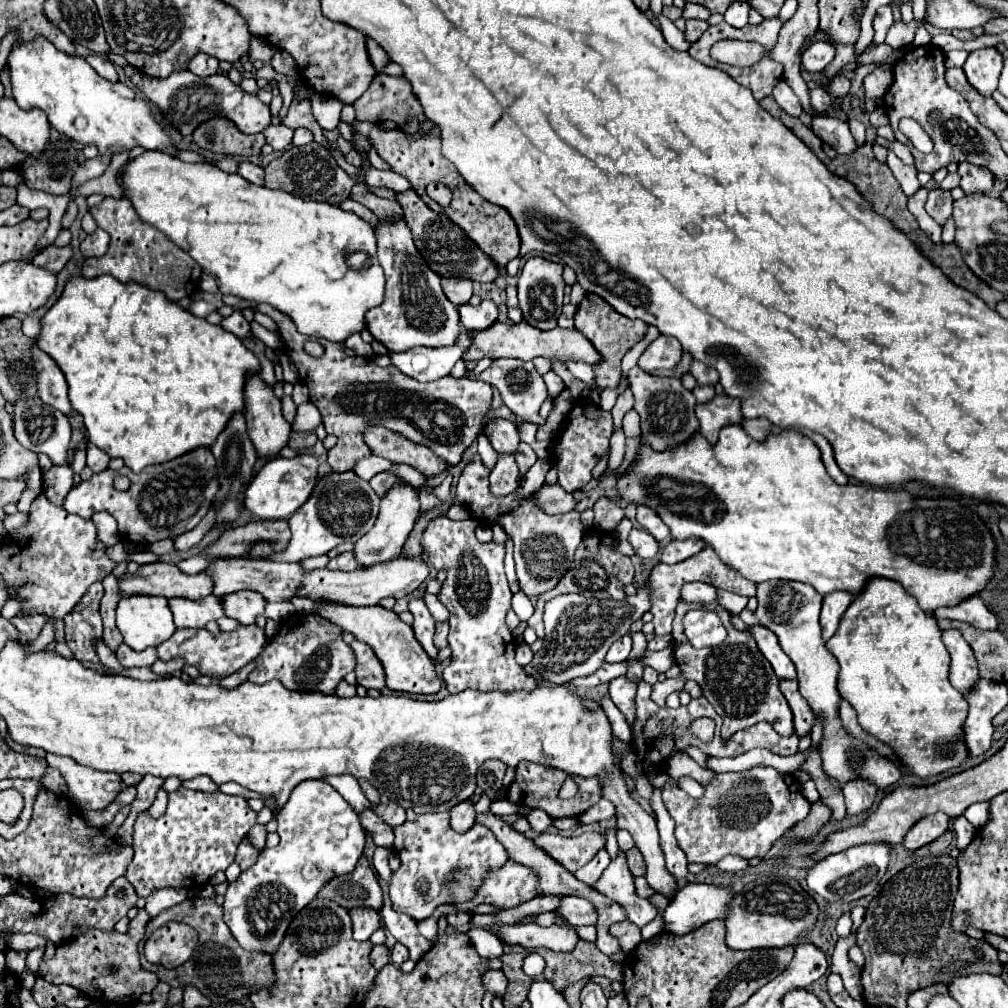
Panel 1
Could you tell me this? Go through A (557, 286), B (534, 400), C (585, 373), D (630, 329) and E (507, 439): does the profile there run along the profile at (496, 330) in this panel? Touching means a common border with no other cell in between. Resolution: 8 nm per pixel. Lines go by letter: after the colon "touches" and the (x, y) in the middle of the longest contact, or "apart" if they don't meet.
A: touches (539, 328)
B: touches (514, 358)
C: touches (579, 361)
D: touches (591, 343)
E: apart

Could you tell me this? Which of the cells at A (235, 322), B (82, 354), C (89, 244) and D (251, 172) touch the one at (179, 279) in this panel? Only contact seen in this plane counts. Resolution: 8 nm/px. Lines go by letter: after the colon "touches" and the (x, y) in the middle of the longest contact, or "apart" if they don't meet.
A: apart
B: touches (129, 282)
C: touches (108, 245)
D: apart

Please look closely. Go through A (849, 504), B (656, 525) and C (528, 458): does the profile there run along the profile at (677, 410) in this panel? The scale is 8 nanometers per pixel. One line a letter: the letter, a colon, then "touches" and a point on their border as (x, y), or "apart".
A: touches (668, 449)
B: apart
C: apart

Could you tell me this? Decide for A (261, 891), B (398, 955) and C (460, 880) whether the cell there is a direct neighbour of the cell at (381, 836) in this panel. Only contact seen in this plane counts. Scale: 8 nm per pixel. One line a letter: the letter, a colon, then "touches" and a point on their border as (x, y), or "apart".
A: touches (362, 824)
B: apart
C: touches (393, 839)

